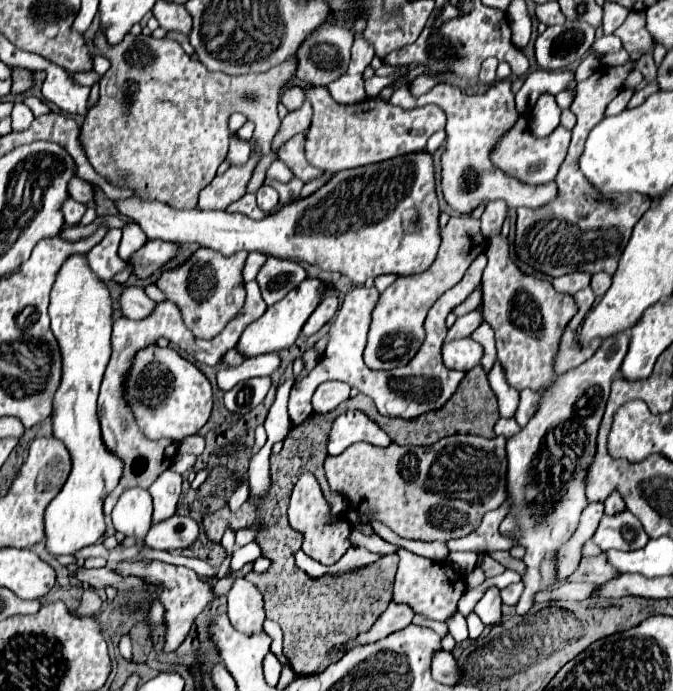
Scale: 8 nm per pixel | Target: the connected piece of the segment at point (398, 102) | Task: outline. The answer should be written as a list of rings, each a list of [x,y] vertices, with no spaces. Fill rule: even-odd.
[[[497,80],[495,84],[489,86],[485,94],[463,94],[459,88],[451,84],[437,84],[433,90],[423,94],[421,98],[413,98],[409,94],[409,86],[403,84],[397,88],[391,96],[391,104],[399,108],[419,108],[425,104],[435,104],[447,114],[447,142],[445,142],[445,152],[441,156],[441,190],[447,200],[447,204],[461,212],[469,214],[475,210],[479,204],[493,202],[493,200],[505,200],[507,206],[511,208],[541,208],[553,198],[557,198],[559,190],[555,182],[541,184],[541,186],[529,186],[523,184],[515,178],[509,178],[503,174],[499,168],[495,168],[489,160],[489,150],[497,142],[497,138],[515,124],[517,120],[517,110],[515,110],[515,100],[511,94],[511,82],[509,80]]]

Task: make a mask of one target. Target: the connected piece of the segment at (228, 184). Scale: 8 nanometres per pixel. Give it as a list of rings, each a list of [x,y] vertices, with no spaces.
[[[253,154],[245,166],[231,166],[223,176],[215,176],[213,182],[207,184],[207,186],[201,190],[199,200],[197,200],[197,208],[199,208],[199,210],[225,210],[231,202],[239,200],[239,198],[245,194],[245,186],[247,186],[249,178],[251,178],[251,172],[253,172],[253,168],[255,168],[255,162],[257,162],[257,156]]]

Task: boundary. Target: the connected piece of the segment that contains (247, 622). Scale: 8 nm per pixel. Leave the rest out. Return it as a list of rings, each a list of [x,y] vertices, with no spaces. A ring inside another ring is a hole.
[[[245,578],[235,580],[233,588],[227,594],[229,602],[229,620],[233,622],[235,630],[243,634],[257,634],[263,632],[265,622],[265,608],[261,592],[247,582]]]

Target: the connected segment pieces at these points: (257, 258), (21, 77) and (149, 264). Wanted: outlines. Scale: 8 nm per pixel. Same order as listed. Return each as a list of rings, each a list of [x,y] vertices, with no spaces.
[[[251,252],[251,254],[249,254],[249,258],[247,258],[247,262],[245,262],[245,282],[255,280],[257,270],[261,270],[261,266],[265,264],[265,260],[267,260],[267,256],[261,254],[261,252]]]
[[[17,68],[13,72],[13,92],[17,94],[17,92],[23,92],[25,88],[29,88],[29,80],[31,80],[31,76],[25,72],[25,68]]]
[[[149,240],[137,254],[129,258],[135,274],[139,278],[147,278],[161,270],[177,252],[177,246],[173,242],[163,242],[163,240]]]

